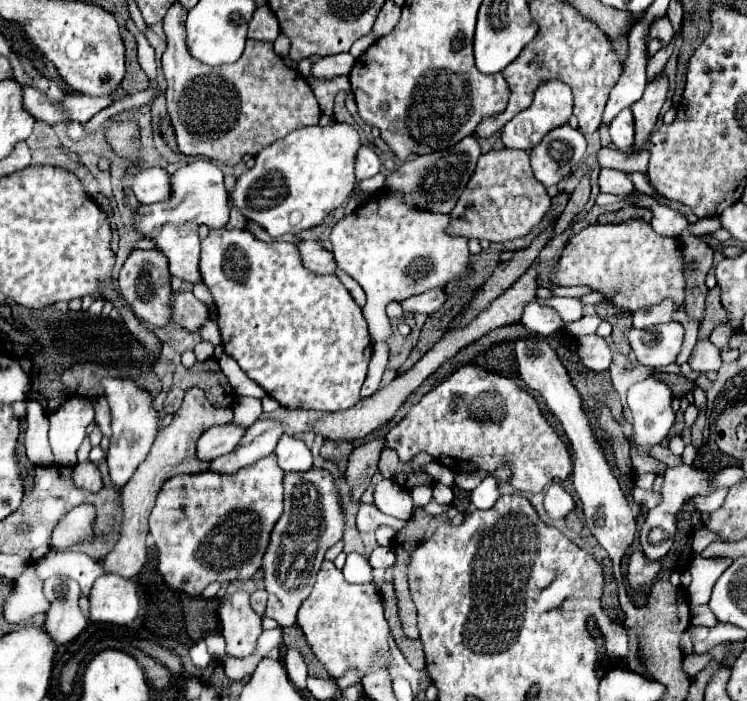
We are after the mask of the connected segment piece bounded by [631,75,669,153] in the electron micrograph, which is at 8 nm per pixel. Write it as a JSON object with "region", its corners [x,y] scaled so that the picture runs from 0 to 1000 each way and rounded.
{"region":[[[880,110],[877,116],[871,116],[861,133],[861,138],[845,153],[847,167],[850,167],[850,207],[847,207],[847,218],[858,215],[858,210],[863,207],[863,201],[869,198],[869,193],[874,190],[880,170],[882,170],[882,158],[888,153],[888,144],[893,138],[896,130],[896,118],[890,110]]]}

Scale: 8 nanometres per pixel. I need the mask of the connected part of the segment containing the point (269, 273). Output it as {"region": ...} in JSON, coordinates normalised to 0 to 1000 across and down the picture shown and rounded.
{"region":[[[282,327],[280,335],[269,344],[269,395],[272,395],[272,404],[280,409],[285,427],[290,432],[299,498],[304,501],[304,506],[309,506],[320,518],[320,524],[339,544],[344,544],[357,558],[357,563],[368,566],[379,581],[406,578],[408,583],[427,583],[427,586],[459,586],[459,583],[473,581],[483,569],[481,558],[483,558],[483,549],[489,544],[491,521],[497,512],[497,486],[494,486],[494,475],[491,475],[491,461],[483,449],[483,438],[473,429],[467,415],[451,398],[451,392],[424,392],[424,389],[416,389],[414,384],[408,384],[403,375],[400,355],[390,347],[379,347],[379,344],[355,347],[355,344],[347,344],[331,327]]]}

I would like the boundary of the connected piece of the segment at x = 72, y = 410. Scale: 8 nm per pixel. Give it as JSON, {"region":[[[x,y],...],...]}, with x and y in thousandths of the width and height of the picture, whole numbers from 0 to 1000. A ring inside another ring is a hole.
{"region":[[[95,566],[66,592],[66,629],[76,663],[98,666],[103,660],[103,638],[114,626],[114,612],[124,603],[124,578],[116,566]]]}

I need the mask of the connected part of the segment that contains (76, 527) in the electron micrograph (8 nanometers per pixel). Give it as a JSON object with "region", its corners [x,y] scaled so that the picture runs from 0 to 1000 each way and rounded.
{"region":[[[106,720],[106,723],[95,726],[71,755],[68,786],[74,786],[74,789],[106,786],[108,777],[122,775],[127,769],[124,746],[127,746],[124,720]]]}

